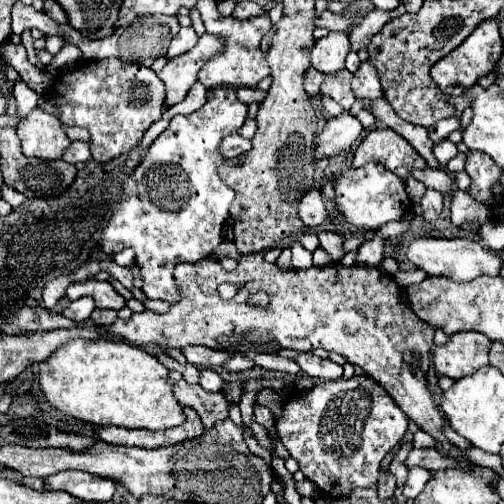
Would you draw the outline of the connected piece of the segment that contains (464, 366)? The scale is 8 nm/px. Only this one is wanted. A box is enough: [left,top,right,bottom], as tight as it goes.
[433,331,493,379]

